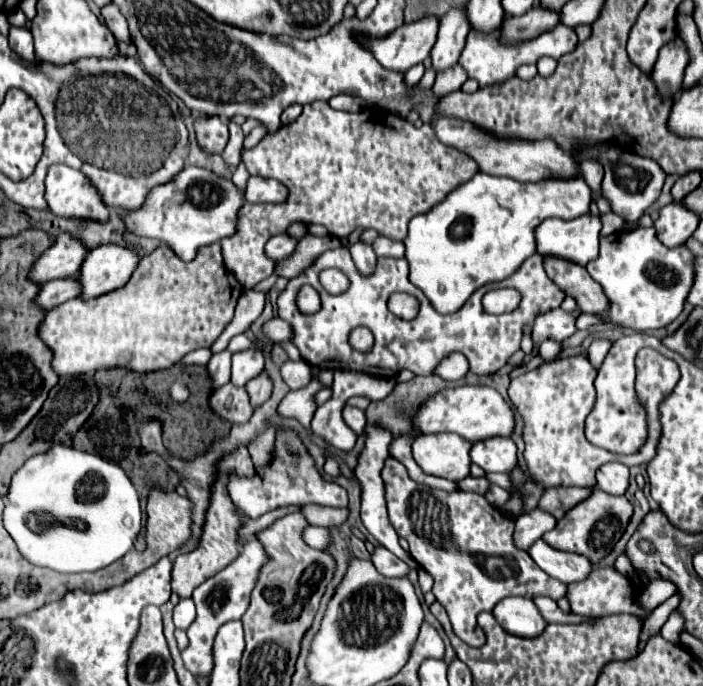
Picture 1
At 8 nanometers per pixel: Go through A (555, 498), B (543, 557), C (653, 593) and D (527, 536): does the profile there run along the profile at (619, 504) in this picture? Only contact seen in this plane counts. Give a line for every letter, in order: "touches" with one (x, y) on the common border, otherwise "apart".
A: touches (576, 504)
B: touches (567, 551)
C: apart
D: touches (549, 530)

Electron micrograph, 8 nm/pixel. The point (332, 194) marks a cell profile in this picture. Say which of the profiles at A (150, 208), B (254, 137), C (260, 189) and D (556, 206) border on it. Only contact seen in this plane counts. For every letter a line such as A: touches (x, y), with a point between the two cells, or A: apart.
A: touches (235, 224)
B: touches (256, 144)
C: touches (269, 202)
D: touches (437, 203)

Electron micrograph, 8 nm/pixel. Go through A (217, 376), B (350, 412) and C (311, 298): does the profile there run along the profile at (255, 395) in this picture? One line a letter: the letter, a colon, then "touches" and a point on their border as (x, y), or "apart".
A: apart
B: apart
C: apart

